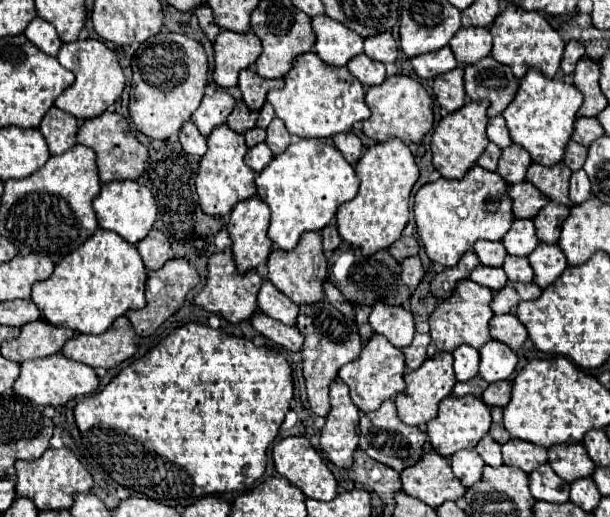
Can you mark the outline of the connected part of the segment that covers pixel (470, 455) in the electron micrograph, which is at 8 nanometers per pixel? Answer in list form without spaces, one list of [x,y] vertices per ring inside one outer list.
[[[475,449],[457,451],[449,461],[451,461],[455,477],[465,487],[471,487],[471,485],[475,485],[481,479],[481,469],[485,467],[485,463],[483,463],[483,459],[479,457],[479,453]]]

